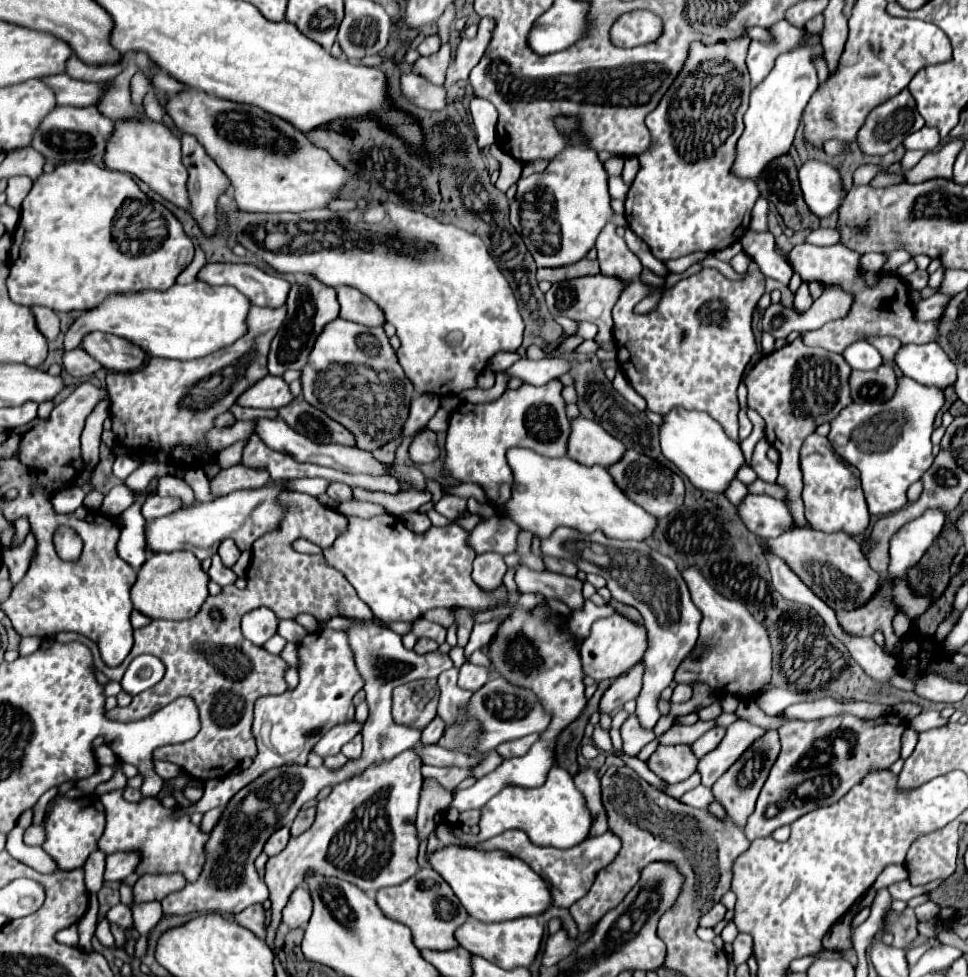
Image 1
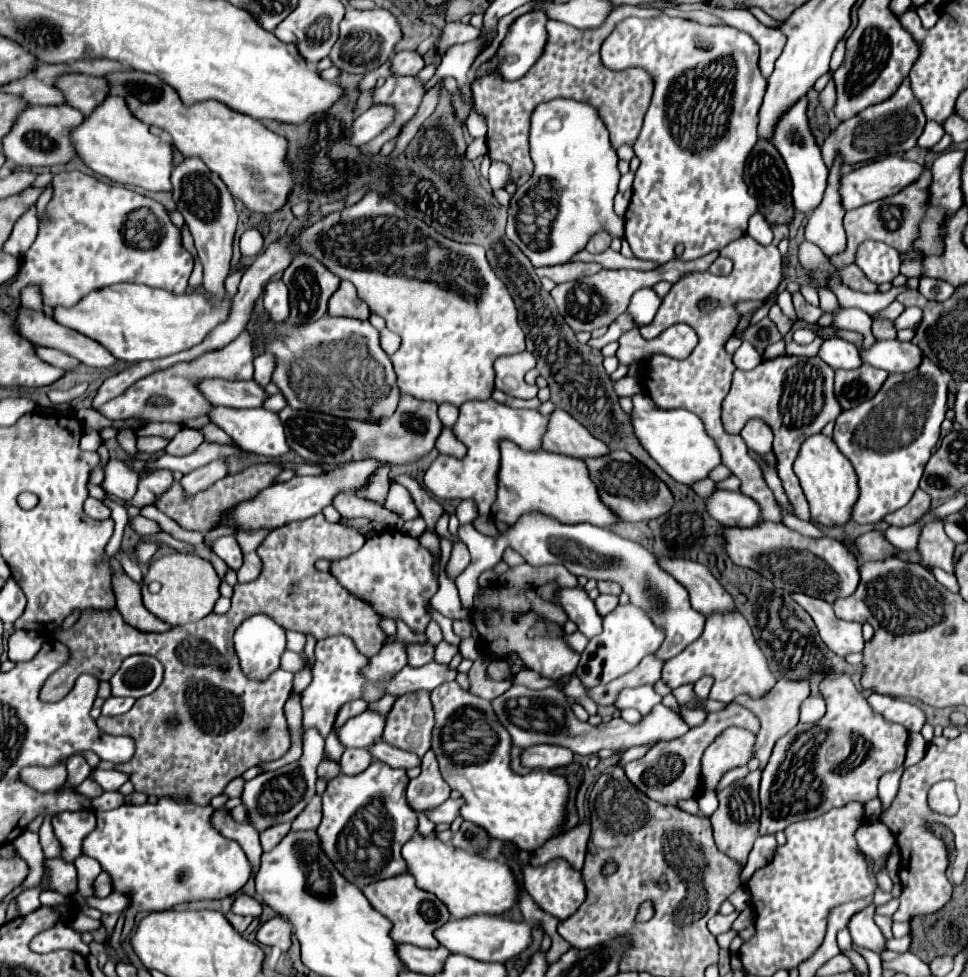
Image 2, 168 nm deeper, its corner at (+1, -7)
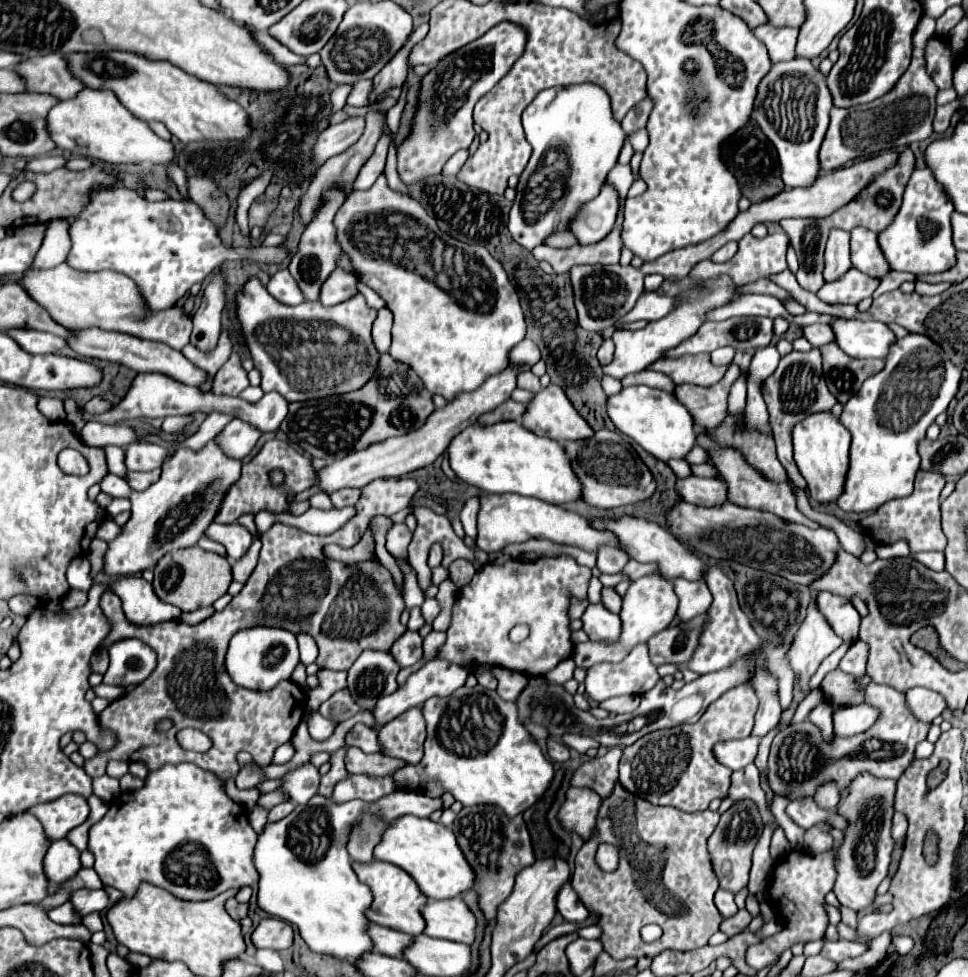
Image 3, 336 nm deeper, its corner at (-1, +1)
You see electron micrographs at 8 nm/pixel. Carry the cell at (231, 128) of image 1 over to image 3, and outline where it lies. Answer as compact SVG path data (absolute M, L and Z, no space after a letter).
M71 52L67 54L67 62L71 72L75 72L77 80L83 80L87 88L107 88L113 90L119 102L133 112L137 118L151 122L163 122L167 130L177 136L181 142L193 142L201 140L201 136L209 136L211 140L245 140L249 136L249 124L247 124L247 112L235 104L233 100L225 98L217 88L211 84L179 70L171 62L165 60L147 60L145 56L139 56L135 52Z

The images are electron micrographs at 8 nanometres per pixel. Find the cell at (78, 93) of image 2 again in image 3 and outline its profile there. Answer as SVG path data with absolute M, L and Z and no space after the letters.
M63 54L37 56L35 60L25 58L13 70L17 70L19 76L23 76L29 92L47 92L59 100L73 98L79 90L85 88L69 72Z

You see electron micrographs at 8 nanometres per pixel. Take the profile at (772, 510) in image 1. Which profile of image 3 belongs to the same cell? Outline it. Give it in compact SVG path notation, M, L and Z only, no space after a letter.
M691 474L687 478L677 478L675 490L685 502L697 506L715 506L727 502L727 482L721 478L699 478Z

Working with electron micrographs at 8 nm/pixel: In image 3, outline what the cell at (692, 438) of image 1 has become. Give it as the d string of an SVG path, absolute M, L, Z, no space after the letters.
M629 386L607 398L607 414L623 434L633 438L657 460L667 462L669 458L685 458L685 454L695 446L693 418L675 394L649 386Z

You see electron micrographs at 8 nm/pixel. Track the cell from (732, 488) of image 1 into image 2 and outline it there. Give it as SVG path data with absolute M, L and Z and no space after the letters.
M703 480L703 482L699 482L699 484L693 484L693 490L695 490L699 496L709 498L709 496L713 496L713 492L717 490L717 486L715 486L713 480Z

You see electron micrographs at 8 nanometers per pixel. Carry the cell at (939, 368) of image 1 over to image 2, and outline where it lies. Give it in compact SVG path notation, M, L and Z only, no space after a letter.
M879 340L869 350L859 350L861 360L883 368L887 372L913 372L917 364L923 360L923 352L911 344L911 342L899 342L899 340Z

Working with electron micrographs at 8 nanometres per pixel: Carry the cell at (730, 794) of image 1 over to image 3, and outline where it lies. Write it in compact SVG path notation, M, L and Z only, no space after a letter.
M741 800L737 806L729 808L725 814L721 814L721 820L707 840L707 850L711 856L711 866L715 868L715 874L719 876L719 884L723 890L737 894L747 886L747 876L751 870L751 856L753 848L763 832L763 820L757 810L757 806L751 800Z

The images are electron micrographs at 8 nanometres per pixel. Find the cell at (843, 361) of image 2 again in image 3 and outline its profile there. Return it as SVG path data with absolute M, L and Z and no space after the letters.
M811 324L811 326L801 326L801 332L803 336L815 346L823 346L823 344L829 344L829 342L835 342L833 338L833 332L831 332L831 326L827 324Z

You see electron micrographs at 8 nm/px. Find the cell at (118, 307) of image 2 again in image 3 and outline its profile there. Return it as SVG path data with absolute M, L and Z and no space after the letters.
M61 262L53 268L27 268L21 278L21 286L31 294L37 304L41 304L51 318L65 328L89 328L99 326L103 330L125 332L145 340L159 340L169 344L175 350L181 350L189 344L191 320L179 308L167 308L163 312L149 312L147 304L143 304L143 296L139 294L137 284L113 270L101 272L79 272L71 268L67 262Z

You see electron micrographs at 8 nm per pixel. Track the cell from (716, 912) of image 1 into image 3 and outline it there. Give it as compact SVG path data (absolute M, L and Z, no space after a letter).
M739 910L735 916L731 918L725 918L721 922L721 930L727 934L727 936L735 936L739 932L743 932L751 922L751 914L747 910Z

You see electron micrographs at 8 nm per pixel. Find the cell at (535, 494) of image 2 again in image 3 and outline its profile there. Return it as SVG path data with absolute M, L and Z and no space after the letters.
M503 420L491 426L469 426L449 444L449 464L455 476L487 494L515 492L549 504L565 504L581 498L581 482L571 470L565 450L551 438L541 438L519 422Z

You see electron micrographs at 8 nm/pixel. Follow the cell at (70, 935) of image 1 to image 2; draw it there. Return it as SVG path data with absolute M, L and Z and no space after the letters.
M55 924L53 928L37 934L29 948L37 954L45 954L45 952L55 952L55 950L71 950L71 952L77 952L81 956L87 956L89 954L89 948L87 944L81 942L81 934L75 932L73 928L69 928L67 924Z

